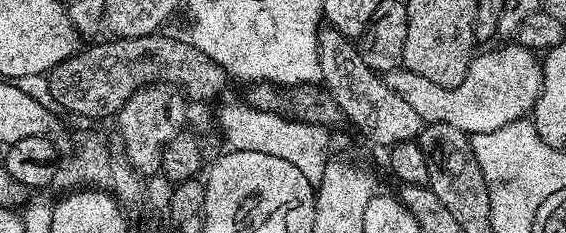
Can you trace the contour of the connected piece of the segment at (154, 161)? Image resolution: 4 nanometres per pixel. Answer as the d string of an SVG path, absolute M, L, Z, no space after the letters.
M155 84L140 88L128 99L124 108L120 108L116 115L118 134L122 137L120 150L140 175L157 175L161 171L164 144L168 144L168 140L172 140L187 125L186 105L188 99L182 91L173 86Z

